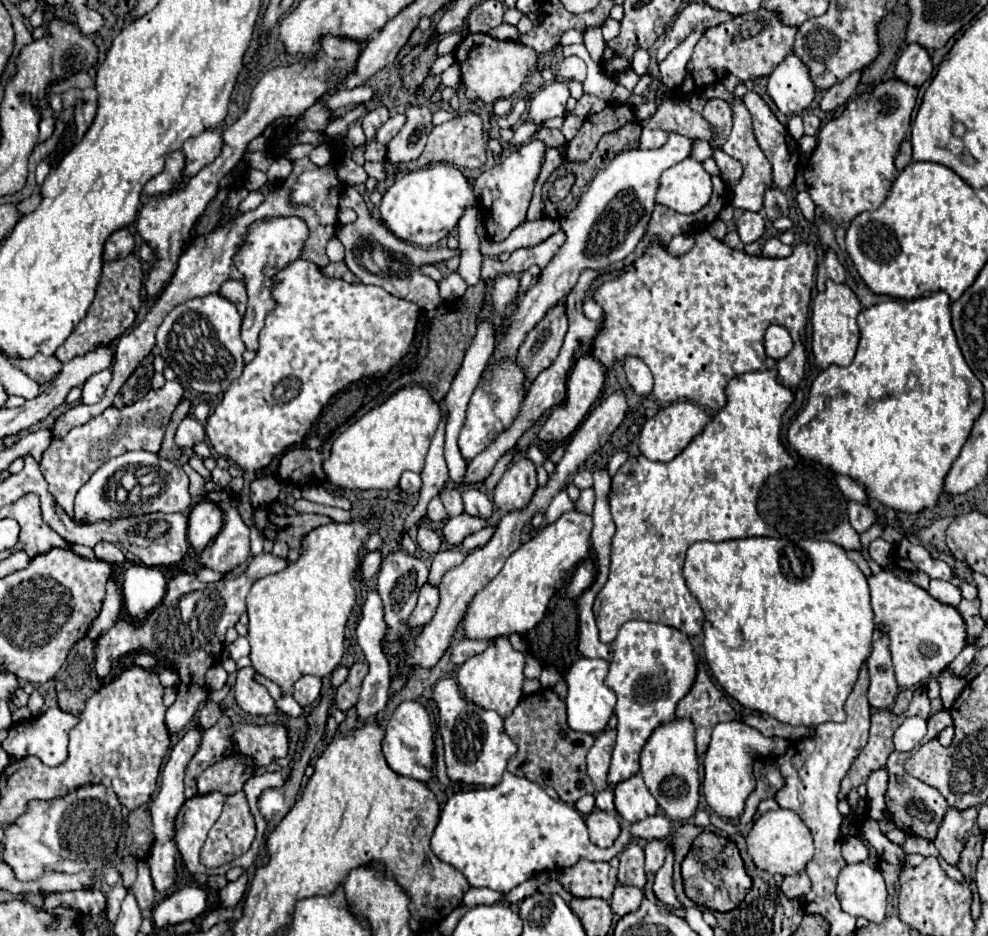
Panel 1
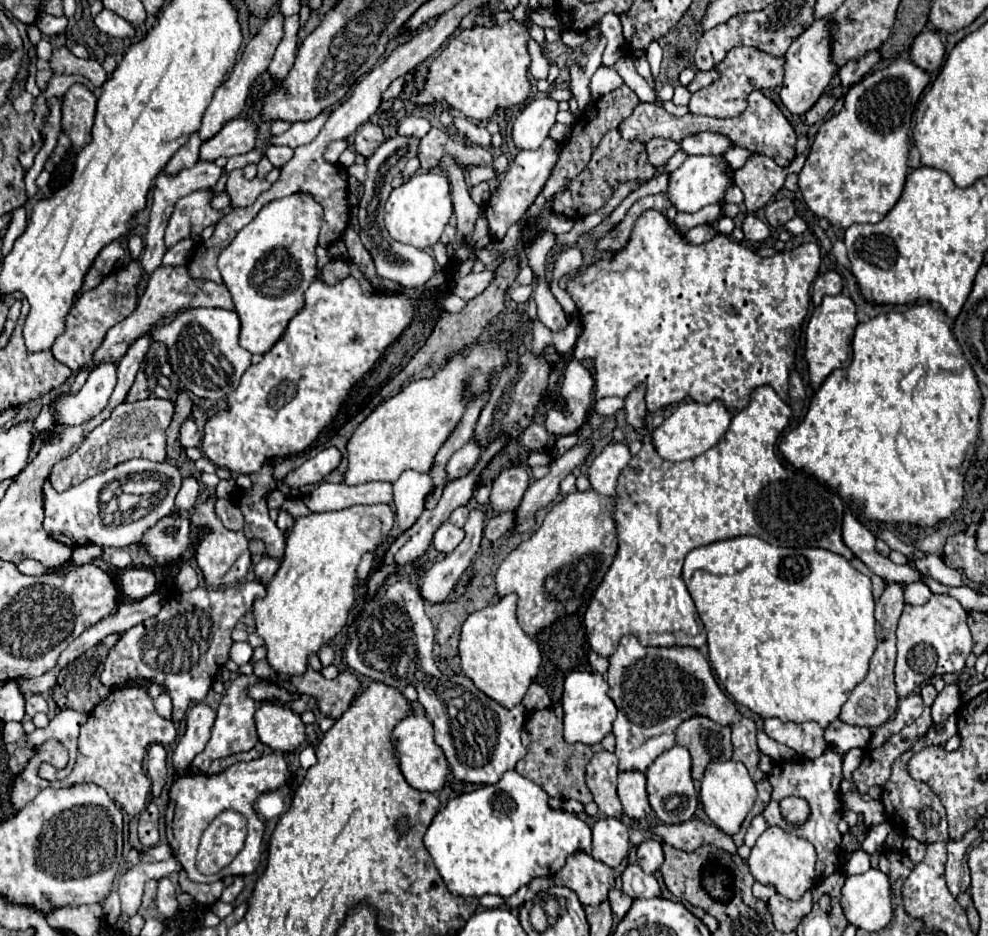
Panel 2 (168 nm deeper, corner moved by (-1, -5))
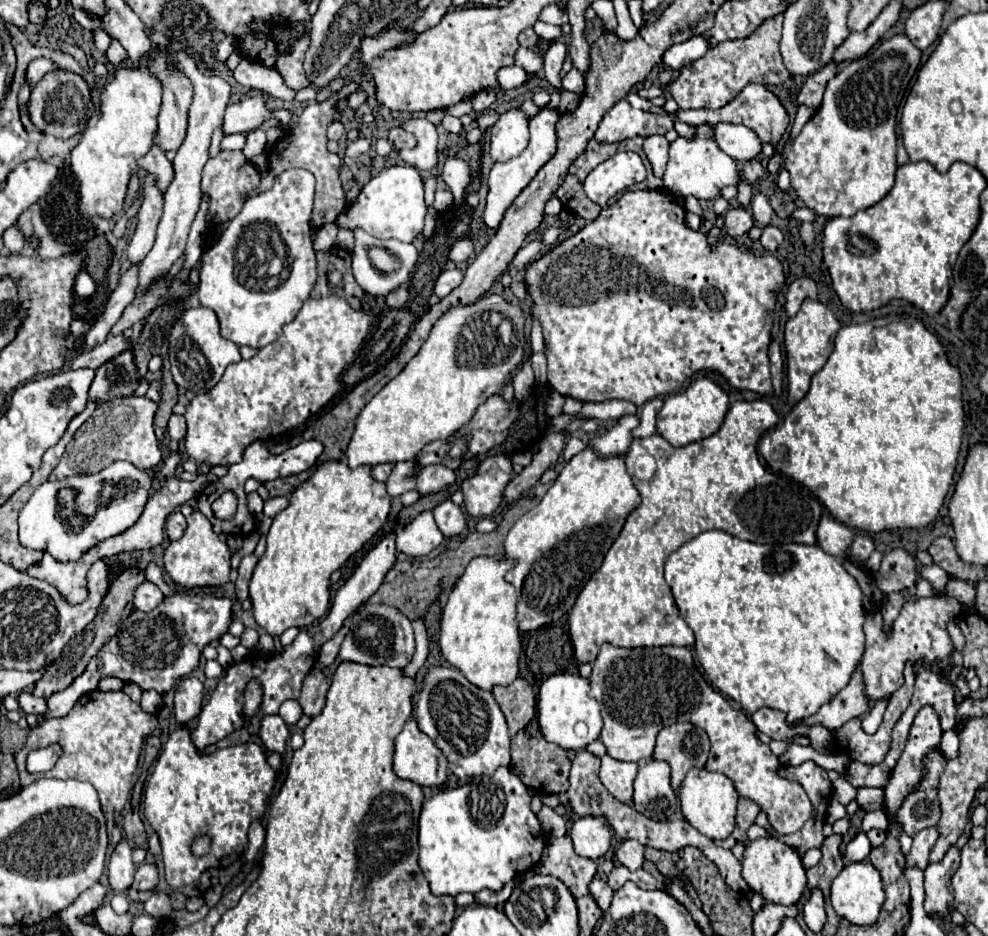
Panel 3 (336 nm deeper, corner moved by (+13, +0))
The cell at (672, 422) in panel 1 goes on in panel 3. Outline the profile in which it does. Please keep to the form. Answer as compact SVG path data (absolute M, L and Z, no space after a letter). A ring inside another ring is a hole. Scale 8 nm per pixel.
M702 376L702 378L696 378L688 384L686 390L678 392L678 394L672 394L662 410L658 412L658 432L672 444L672 446L686 446L690 442L696 442L696 440L702 440L702 438L708 438L712 436L714 432L718 432L718 428L722 426L724 422L724 416L728 412L728 404L730 404L730 398L728 394L710 378Z

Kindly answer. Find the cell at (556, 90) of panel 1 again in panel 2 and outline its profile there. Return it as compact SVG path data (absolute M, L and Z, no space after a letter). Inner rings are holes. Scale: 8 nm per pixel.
M538 97L514 121L512 137L518 149L538 149L556 123L558 101Z

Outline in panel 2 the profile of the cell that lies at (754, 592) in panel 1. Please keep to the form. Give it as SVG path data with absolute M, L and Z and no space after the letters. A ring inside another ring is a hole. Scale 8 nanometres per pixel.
M734 537L726 541L716 541L704 547L698 547L686 555L686 563L682 569L682 579L696 603L696 609L700 613L700 619L708 631L708 651L710 651L710 663L718 675L720 685L734 697L736 703L746 705L750 711L758 713L760 717L776 717L780 721L792 721L792 723L804 723L804 721L816 721L822 729L830 725L840 715L842 705L848 701L854 687L866 677L868 673L868 661L874 655L876 649L876 621L874 621L874 599L872 599L872 585L866 575L856 571L848 559L844 559L838 553L832 553L828 549L820 547L798 547L798 549L786 549L776 547L760 537Z

